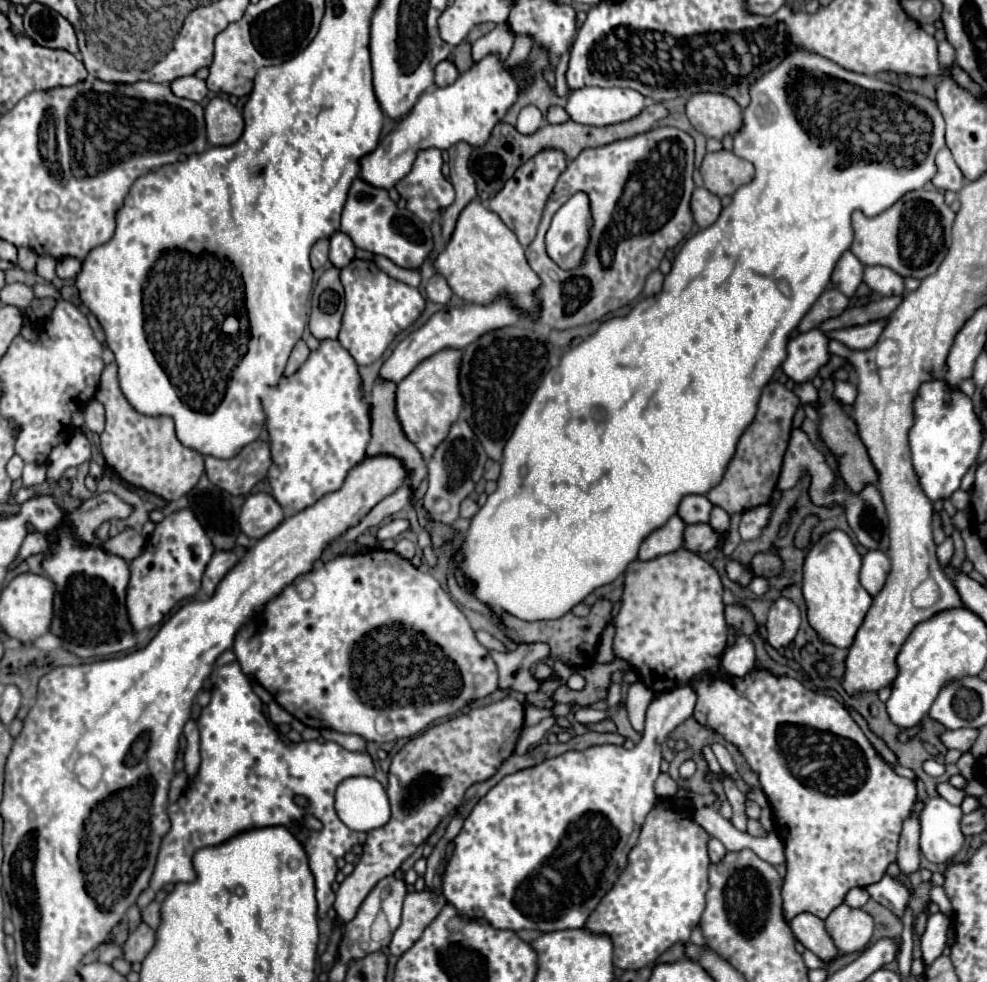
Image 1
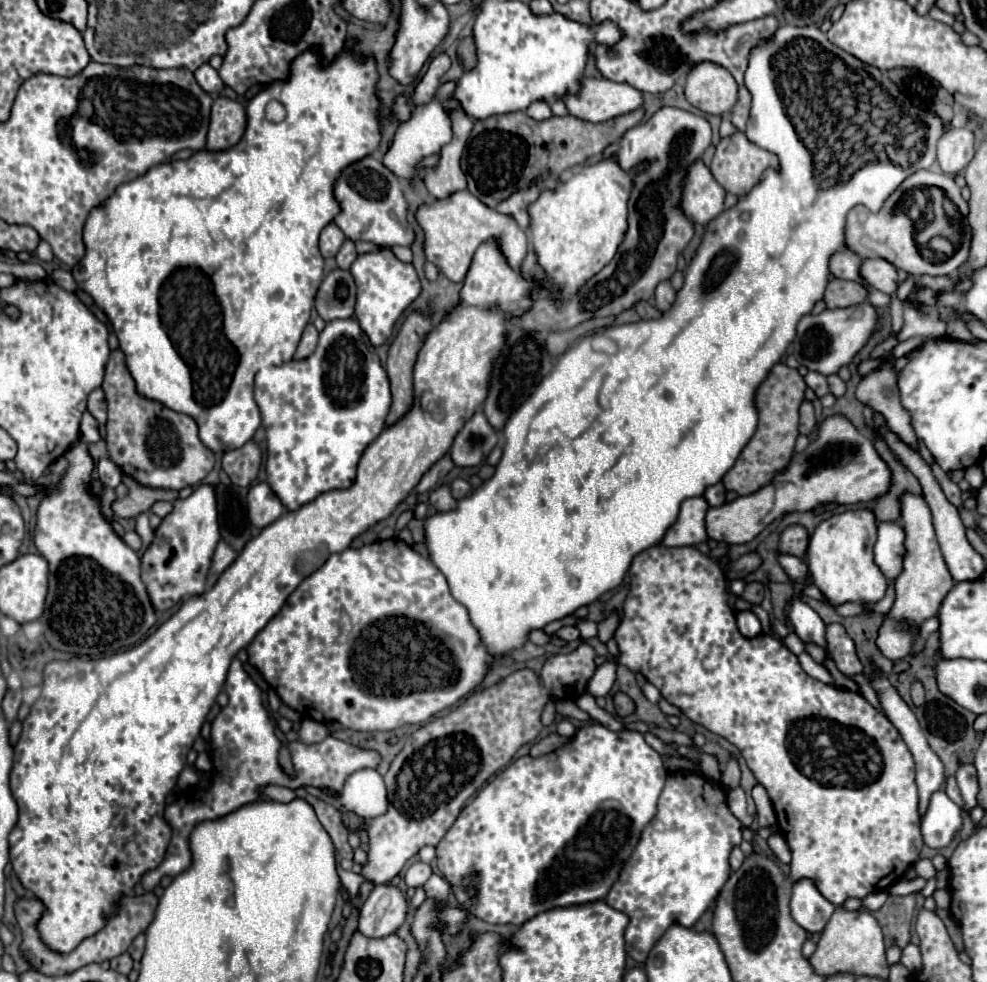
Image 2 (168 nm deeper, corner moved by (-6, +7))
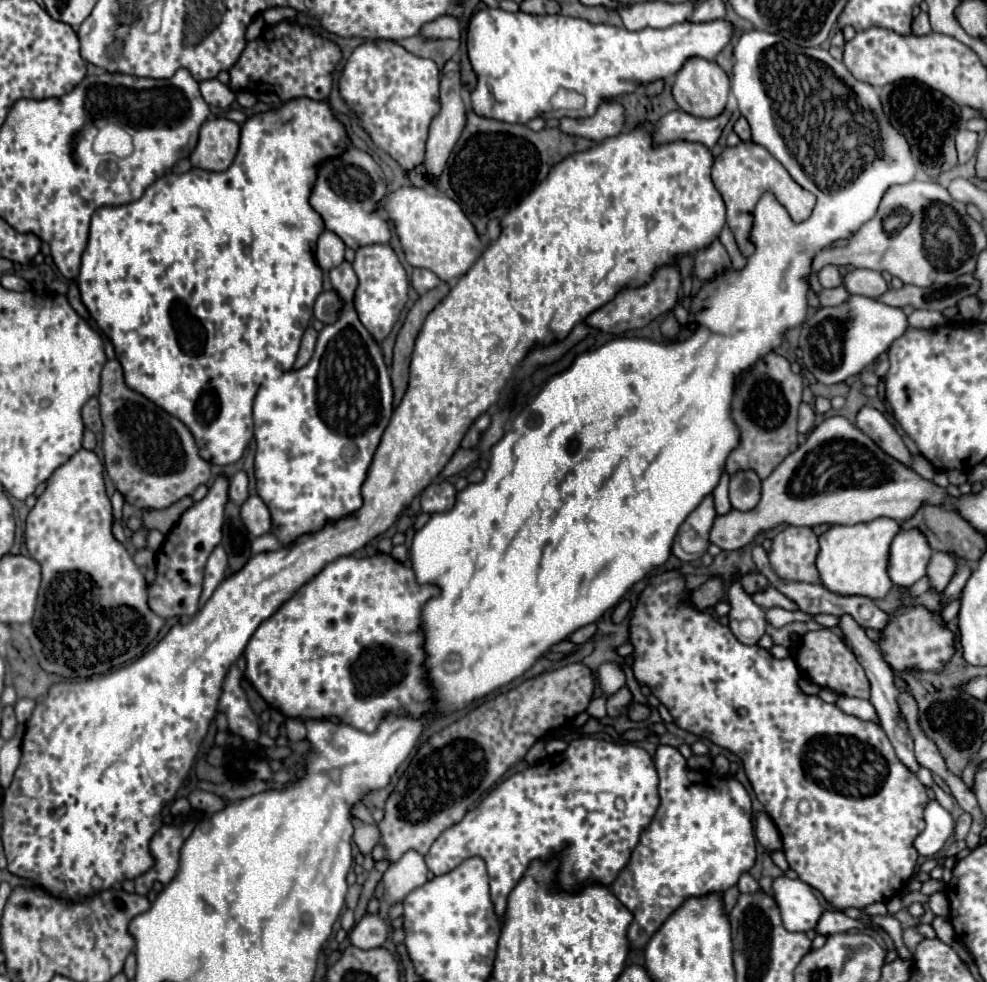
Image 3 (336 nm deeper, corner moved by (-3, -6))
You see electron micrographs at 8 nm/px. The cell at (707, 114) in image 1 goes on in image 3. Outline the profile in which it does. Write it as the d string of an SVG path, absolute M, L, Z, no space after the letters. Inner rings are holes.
M700 57L686 59L682 69L676 73L676 79L672 85L672 95L674 95L674 101L678 103L678 107L690 115L696 115L696 117L720 115L726 107L728 91L730 91L730 79L724 73L724 69L718 63L708 61L708 59L700 59Z

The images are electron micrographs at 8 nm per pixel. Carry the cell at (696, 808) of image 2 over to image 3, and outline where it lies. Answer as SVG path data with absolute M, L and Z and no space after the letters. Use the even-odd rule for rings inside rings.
M660 745L656 749L654 763L660 777L660 807L652 823L642 831L628 865L612 883L612 893L634 915L634 921L628 929L632 949L644 947L650 937L660 929L660 925L684 903L684 899L700 897L714 891L726 891L728 887L736 885L740 875L748 871L756 861L752 801L748 791L736 777L720 777L708 771L694 771L688 767L680 751L670 745Z

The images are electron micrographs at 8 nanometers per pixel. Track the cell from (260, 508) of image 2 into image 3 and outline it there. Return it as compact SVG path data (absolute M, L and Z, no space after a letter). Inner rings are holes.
M252 495L244 501L244 505L240 507L240 515L250 535L258 537L258 535L270 533L270 527L272 527L270 511L258 495Z

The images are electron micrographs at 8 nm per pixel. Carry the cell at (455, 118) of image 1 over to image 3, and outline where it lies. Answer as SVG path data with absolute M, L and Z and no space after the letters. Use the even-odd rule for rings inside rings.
M482 9L474 13L466 33L468 57L478 77L478 85L472 93L472 109L482 117L500 119L506 123L528 123L534 117L550 117L550 99L560 89L576 89L586 97L586 107L572 113L572 117L592 117L598 105L606 99L634 93L640 85L648 85L680 71L688 57L714 59L728 43L732 25L724 19L710 23L678 23L666 29L642 29L628 31L614 25L594 25L584 19L564 15L530 15L524 11L508 13L502 9Z

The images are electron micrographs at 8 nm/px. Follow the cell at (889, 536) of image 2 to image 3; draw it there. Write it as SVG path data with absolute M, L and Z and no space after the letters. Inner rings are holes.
M912 527L912 531L902 531L894 537L892 545L890 545L890 579L892 583L900 585L900 587L910 587L914 585L920 577L926 575L926 567L928 567L928 559L932 557L932 547L928 547L928 539L924 539L924 535L920 535L920 531L916 531L916 527Z

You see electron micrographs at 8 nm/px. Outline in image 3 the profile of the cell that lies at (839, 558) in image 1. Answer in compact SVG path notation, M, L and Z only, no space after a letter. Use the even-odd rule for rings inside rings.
M888 517L858 525L832 525L820 535L820 555L816 567L826 589L840 595L868 595L870 599L886 597L892 587L888 575L888 547L900 533L900 523Z

